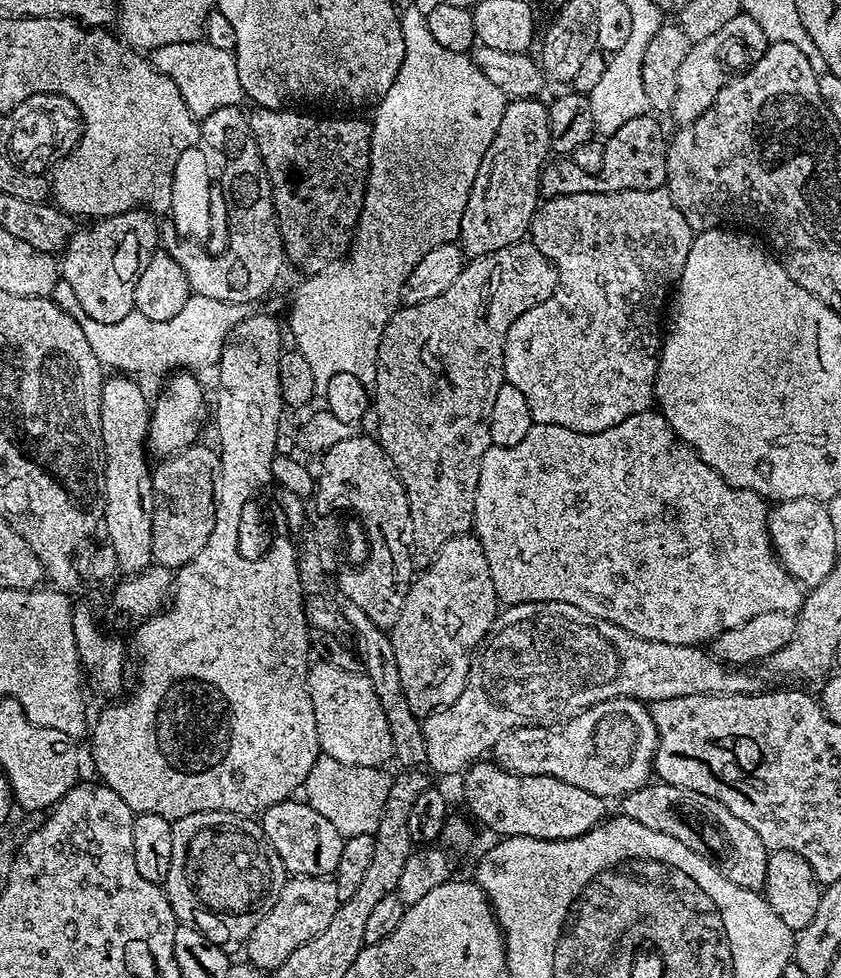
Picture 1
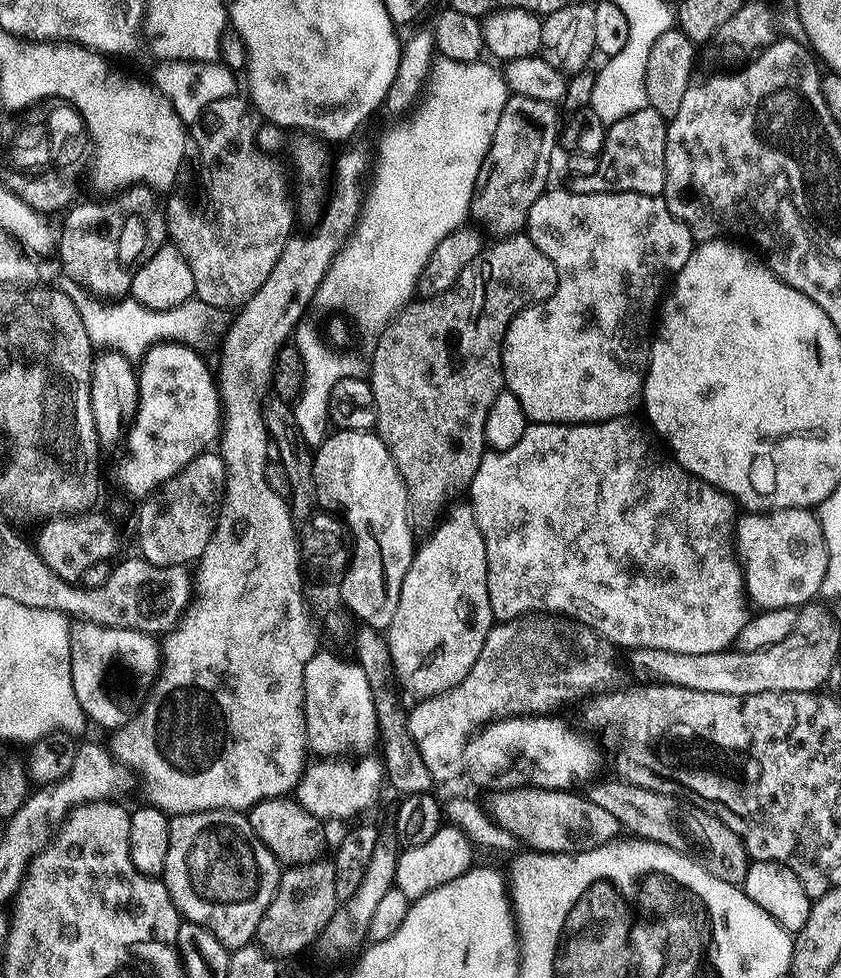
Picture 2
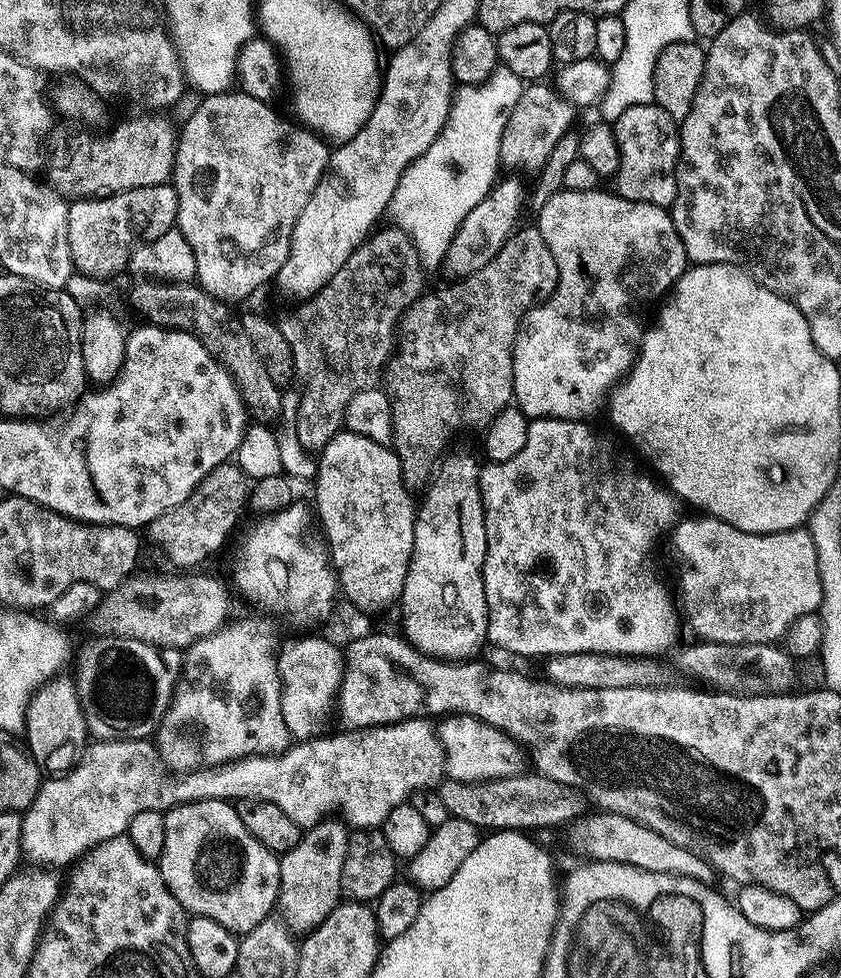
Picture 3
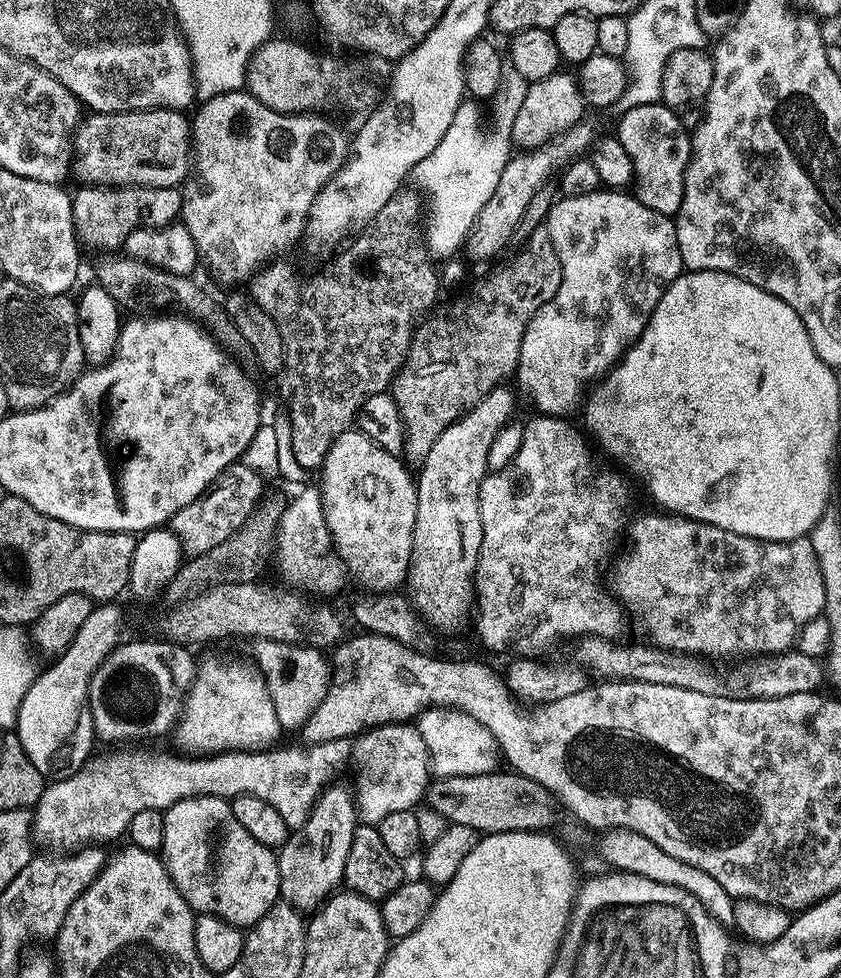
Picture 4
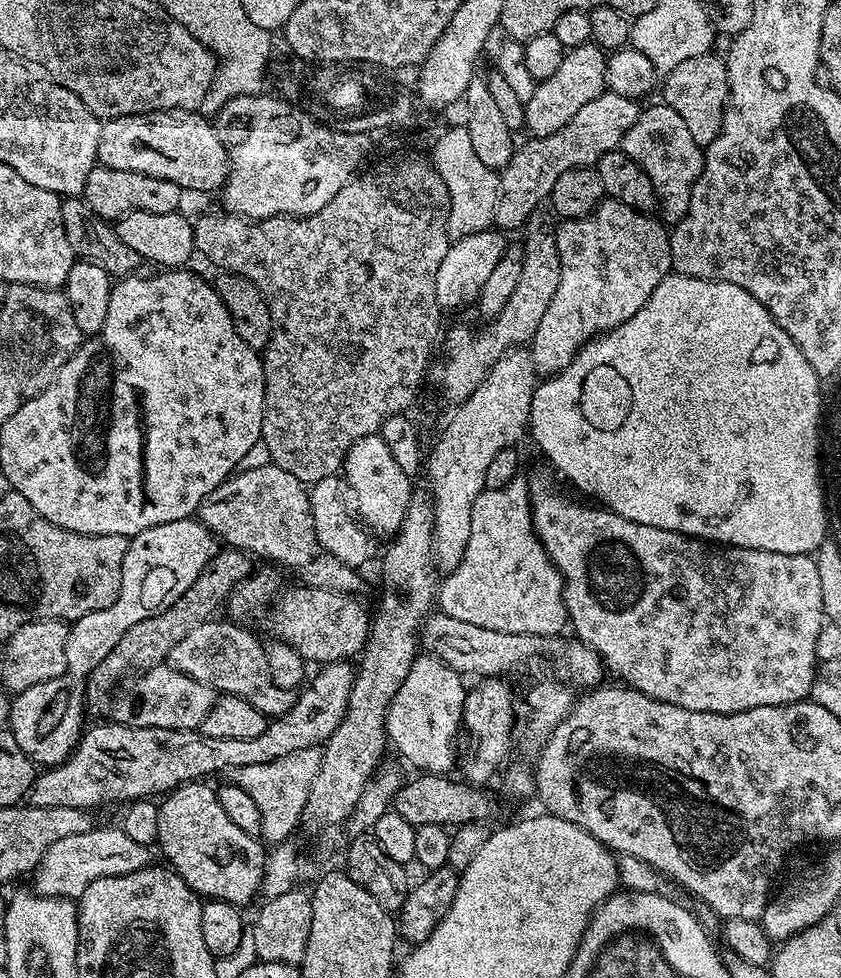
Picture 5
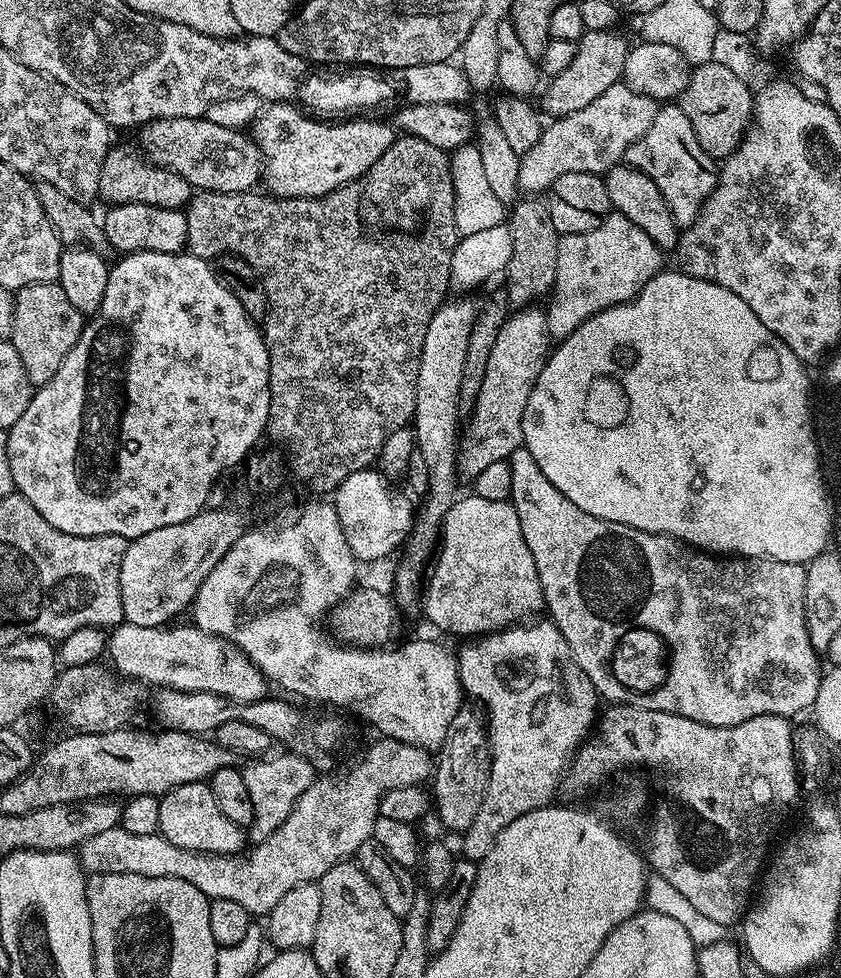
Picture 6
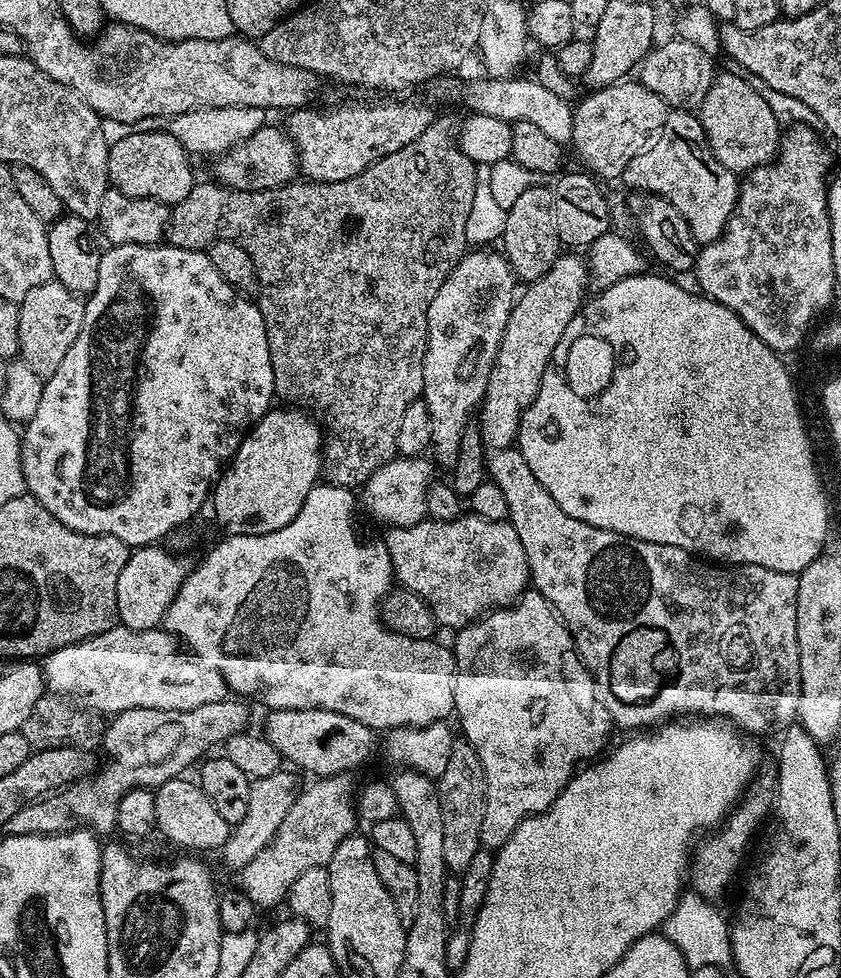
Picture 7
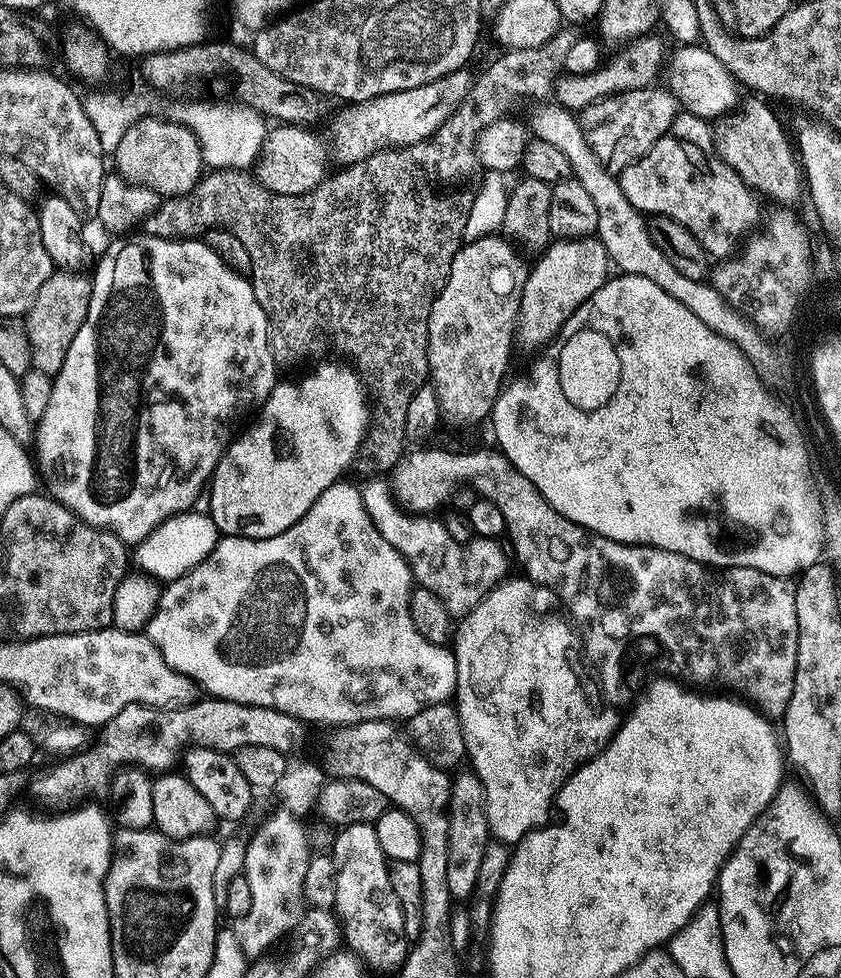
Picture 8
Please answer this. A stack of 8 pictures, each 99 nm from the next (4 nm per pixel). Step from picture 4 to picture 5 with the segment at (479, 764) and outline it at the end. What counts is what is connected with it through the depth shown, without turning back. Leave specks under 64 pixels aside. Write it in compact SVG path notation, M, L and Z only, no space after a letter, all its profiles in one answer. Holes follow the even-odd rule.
M420 654L390 702L386 726L391 747L396 747L421 773L448 774L457 763L458 737L464 718L463 682L461 673L443 664L437 656Z

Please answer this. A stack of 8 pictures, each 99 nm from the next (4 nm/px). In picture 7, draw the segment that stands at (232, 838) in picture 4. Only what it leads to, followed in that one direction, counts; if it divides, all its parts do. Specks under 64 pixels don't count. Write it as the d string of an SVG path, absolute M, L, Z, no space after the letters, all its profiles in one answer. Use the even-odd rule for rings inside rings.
M188 778L167 780L155 789L154 818L156 819L156 832L164 835L172 844L180 848L197 848L200 852L208 852L211 848L223 849L228 840L230 825L222 814L218 814L214 802L206 798L199 783L188 781Z

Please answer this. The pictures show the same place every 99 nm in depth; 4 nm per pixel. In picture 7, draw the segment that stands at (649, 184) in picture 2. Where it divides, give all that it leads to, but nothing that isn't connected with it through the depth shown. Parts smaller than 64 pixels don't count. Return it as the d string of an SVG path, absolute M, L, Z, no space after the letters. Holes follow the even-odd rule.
M692 110L669 111L666 122L660 127L651 144L643 148L630 162L626 162L626 170L622 177L623 183L629 184L629 189L638 192L653 192L656 196L666 198L682 218L686 218L686 226L690 226L692 236L697 245L703 246L714 242L724 233L728 219L736 211L736 194L738 191L737 173L726 170L718 158L714 158L711 146L708 145L706 134L700 125L699 115Z

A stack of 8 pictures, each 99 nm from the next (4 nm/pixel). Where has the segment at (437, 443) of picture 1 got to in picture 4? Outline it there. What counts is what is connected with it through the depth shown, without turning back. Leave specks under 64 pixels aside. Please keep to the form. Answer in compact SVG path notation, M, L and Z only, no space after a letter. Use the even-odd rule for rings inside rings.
M540 226L529 234L524 249L513 258L509 268L490 273L469 290L468 296L458 297L445 312L429 315L417 327L412 349L390 389L394 402L398 402L398 414L402 414L402 422L406 426L404 456L409 461L424 461L434 442L438 442L442 430L475 408L486 394L490 394L490 390L501 387L504 379L515 373L528 323L538 310L542 310L542 306L546 306L546 302L550 302L550 298L554 298L554 294L558 294L561 282L562 262L558 262L558 250L554 250L554 242L550 242L547 227Z

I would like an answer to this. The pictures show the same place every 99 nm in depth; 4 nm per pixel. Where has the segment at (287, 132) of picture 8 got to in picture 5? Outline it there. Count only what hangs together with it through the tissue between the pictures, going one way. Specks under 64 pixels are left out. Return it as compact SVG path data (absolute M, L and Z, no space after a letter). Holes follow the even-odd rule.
M171 108L161 112L139 112L129 116L113 116L100 125L97 161L103 167L114 170L130 170L134 174L146 174L150 178L166 178L181 190L212 192L223 189L228 180L228 151L216 133L215 123L196 110Z

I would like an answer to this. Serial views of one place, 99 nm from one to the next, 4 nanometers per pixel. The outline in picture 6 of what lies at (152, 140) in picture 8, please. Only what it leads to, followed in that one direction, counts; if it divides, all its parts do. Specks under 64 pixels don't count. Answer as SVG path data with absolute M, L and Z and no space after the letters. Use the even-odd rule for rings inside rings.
M109 147L106 158L102 162L102 174L98 178L99 199L105 200L105 205L108 206L145 204L146 206L183 209L194 195L190 182L186 182L186 178L182 178L170 170L159 168L151 160L141 155L135 147L132 148Z

